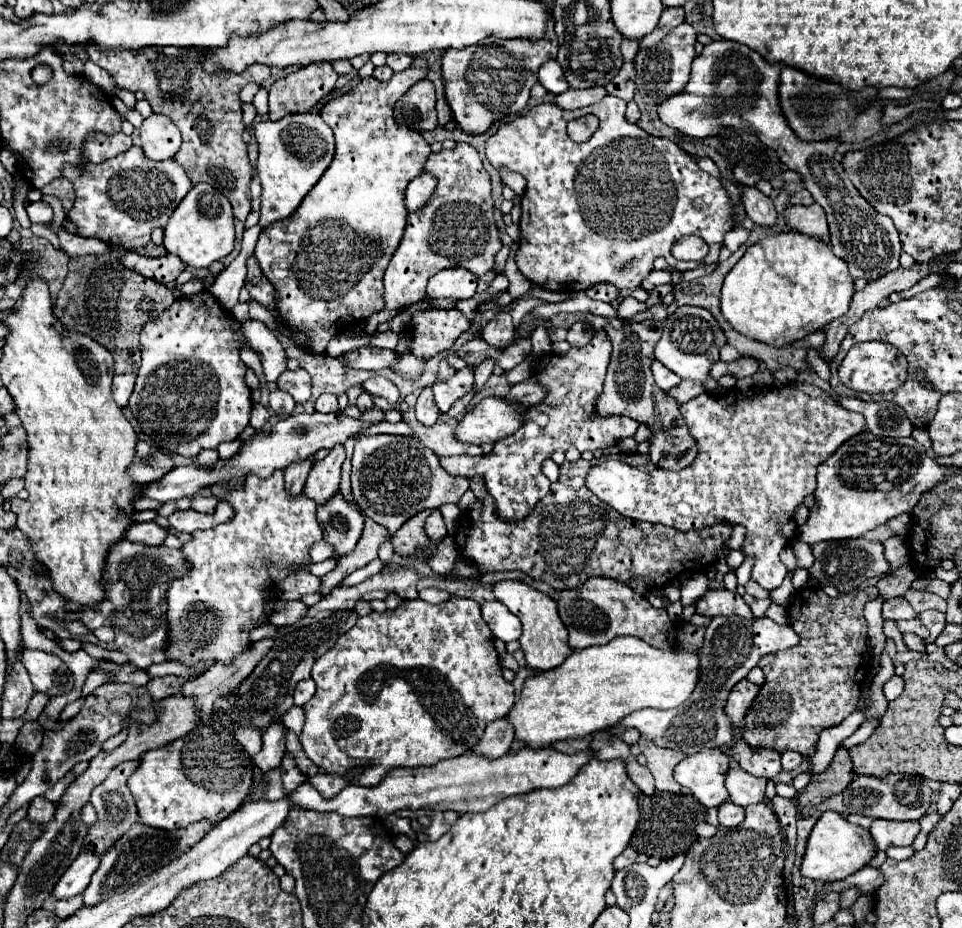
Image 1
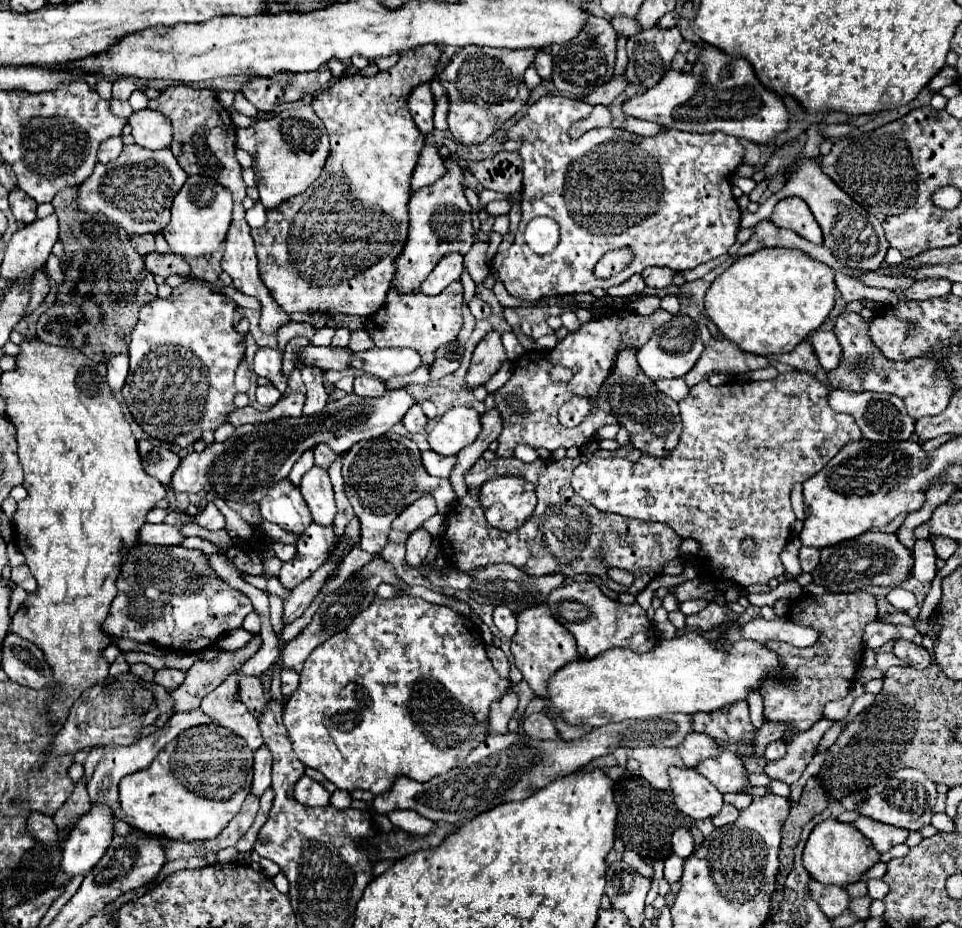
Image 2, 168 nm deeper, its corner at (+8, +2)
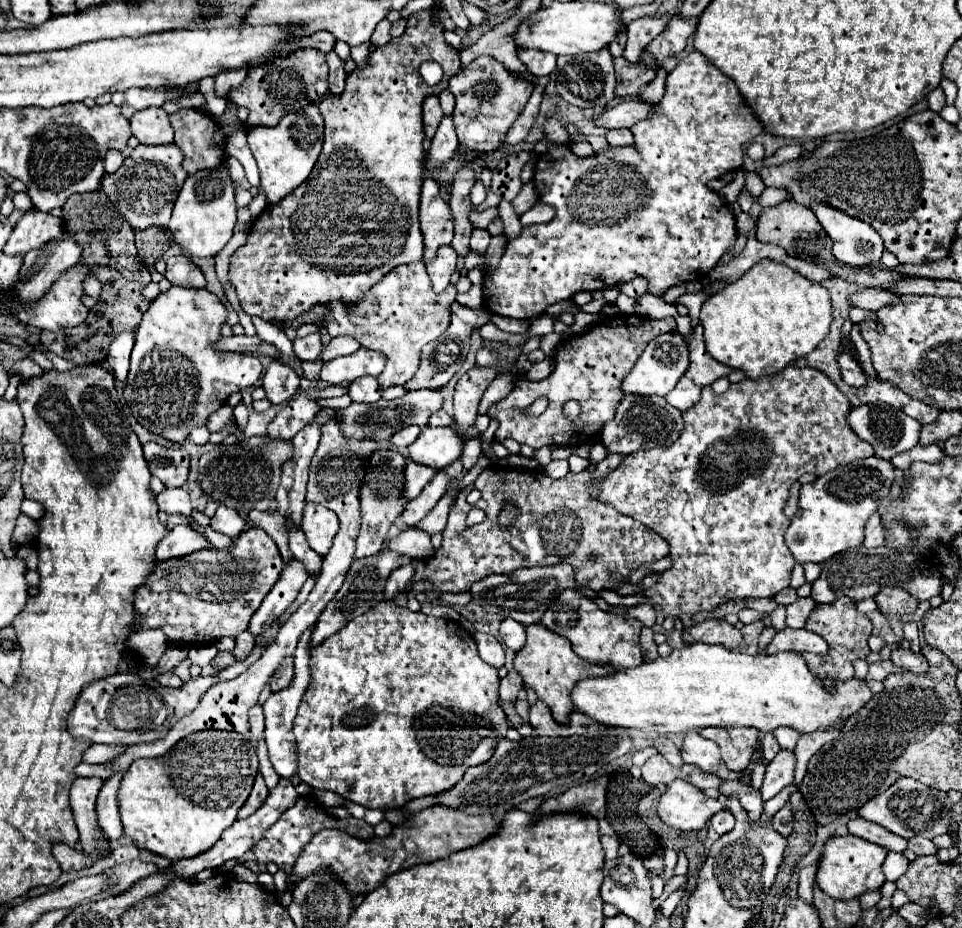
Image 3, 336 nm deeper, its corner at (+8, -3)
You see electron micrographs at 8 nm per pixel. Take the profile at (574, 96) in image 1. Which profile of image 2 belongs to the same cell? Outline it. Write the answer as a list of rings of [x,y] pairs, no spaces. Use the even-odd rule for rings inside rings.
[[[612,78],[608,84],[598,86],[592,94],[584,96],[582,100],[588,102],[588,104],[606,104],[606,106],[610,106],[614,102],[614,98],[624,90],[624,86],[626,86],[624,78]]]

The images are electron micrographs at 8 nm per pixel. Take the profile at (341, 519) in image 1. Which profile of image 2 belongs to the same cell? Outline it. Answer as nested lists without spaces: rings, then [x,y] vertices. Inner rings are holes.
[[[312,522],[298,538],[296,544],[298,556],[282,564],[282,570],[278,574],[282,586],[292,590],[300,582],[304,582],[314,570],[318,570],[326,562],[334,544],[336,544],[334,526],[322,526]]]

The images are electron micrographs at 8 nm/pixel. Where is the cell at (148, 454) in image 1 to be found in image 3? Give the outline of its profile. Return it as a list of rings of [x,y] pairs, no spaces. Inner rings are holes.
[[[144,443],[144,457],[150,473],[166,487],[180,487],[188,481],[190,453],[182,447],[162,447],[158,443]]]

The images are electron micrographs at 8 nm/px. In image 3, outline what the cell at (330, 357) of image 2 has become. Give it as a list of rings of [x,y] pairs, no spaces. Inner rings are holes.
[[[232,335],[232,337],[220,337],[214,345],[216,351],[234,351],[234,353],[260,353],[260,355],[270,355],[280,361],[280,353],[274,345],[264,343],[258,335],[248,337],[248,335]]]

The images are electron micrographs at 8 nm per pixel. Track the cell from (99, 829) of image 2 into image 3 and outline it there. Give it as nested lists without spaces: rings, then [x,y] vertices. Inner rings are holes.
[[[124,771],[114,773],[110,779],[104,781],[104,787],[100,789],[100,795],[98,795],[98,807],[96,807],[98,823],[110,841],[116,841],[122,835],[122,821],[120,821],[120,811],[116,801],[122,777],[124,777]]]

